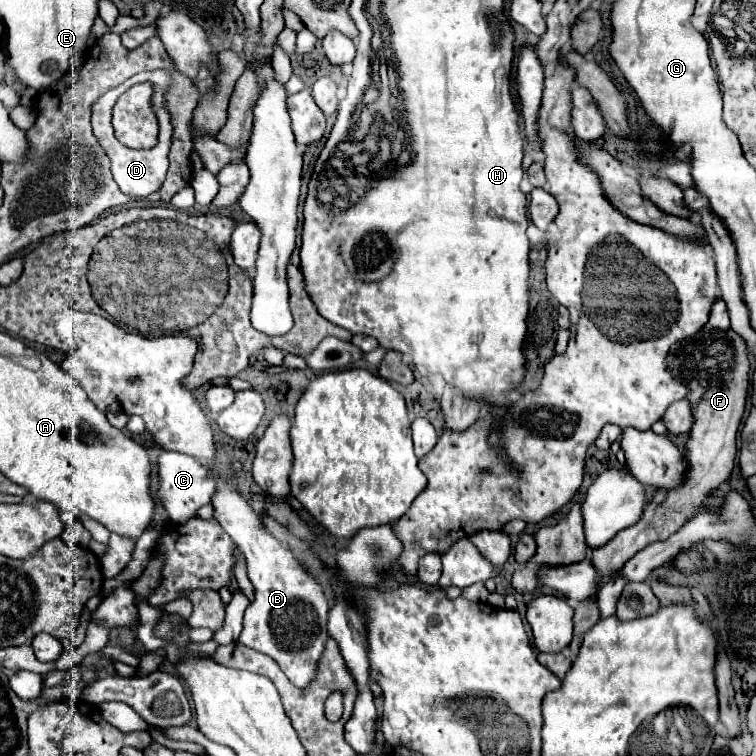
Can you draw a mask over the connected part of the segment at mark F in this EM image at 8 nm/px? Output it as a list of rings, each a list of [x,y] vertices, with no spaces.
[[[723,300],[715,302],[711,316],[699,334],[695,334],[691,340],[683,340],[671,346],[667,366],[673,378],[679,378],[679,382],[687,384],[687,400],[695,418],[685,444],[687,462],[691,462],[691,474],[687,474],[687,486],[683,486],[683,490],[671,490],[671,494],[655,490],[653,498],[645,506],[643,518],[635,526],[621,530],[603,548],[593,550],[591,560],[601,574],[617,572],[645,546],[657,540],[667,540],[677,530],[681,530],[689,518],[699,514],[699,506],[707,502],[707,490],[715,490],[715,486],[727,482],[735,466],[737,430],[745,412],[749,388],[749,354],[745,340],[731,330]]]

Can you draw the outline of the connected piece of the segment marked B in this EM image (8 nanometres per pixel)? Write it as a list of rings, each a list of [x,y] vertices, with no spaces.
[[[229,488],[217,490],[211,504],[215,508],[215,520],[243,550],[249,580],[255,588],[255,598],[245,610],[239,642],[271,656],[289,680],[297,682],[301,688],[307,686],[313,680],[315,666],[327,638],[327,614],[331,610],[331,598],[327,596],[325,588],[301,568],[287,544],[273,538],[261,526],[261,520],[239,492]]]

